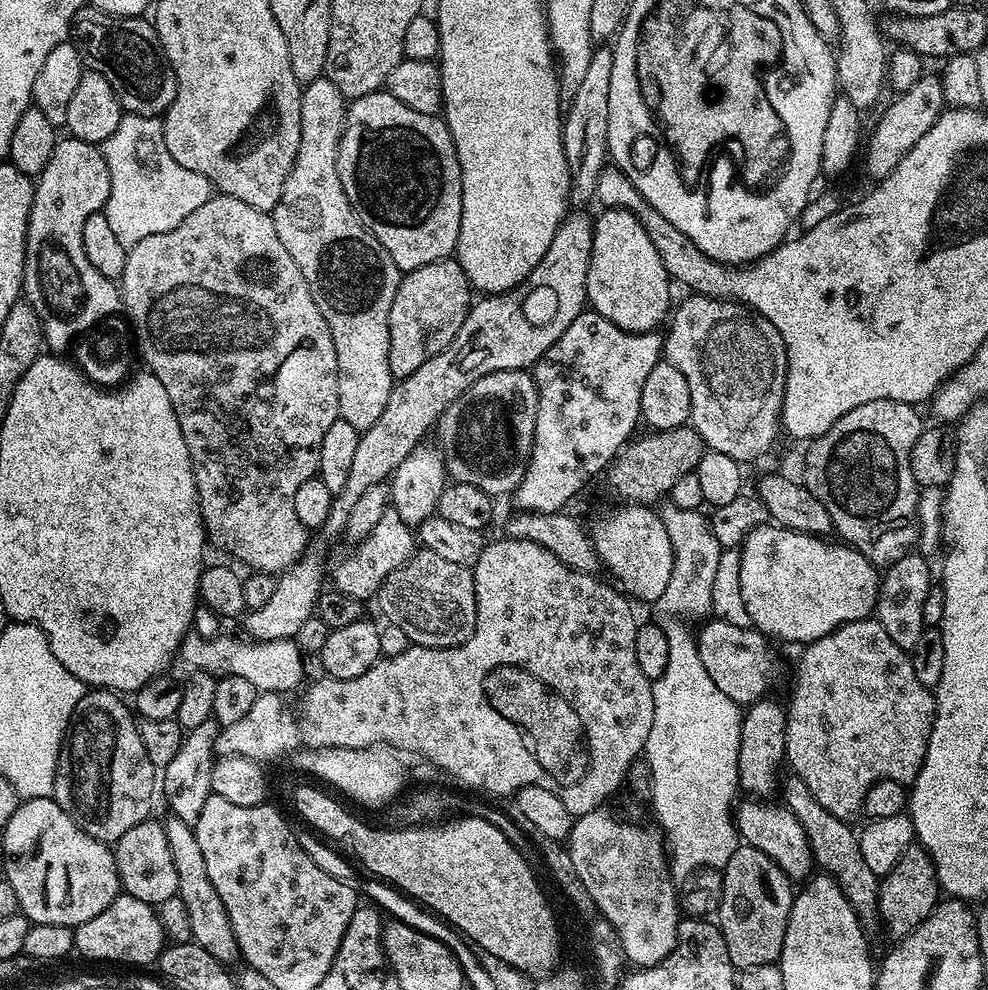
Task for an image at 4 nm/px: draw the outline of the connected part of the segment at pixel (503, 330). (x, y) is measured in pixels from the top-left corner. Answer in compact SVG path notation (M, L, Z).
M584 210L569 211L554 234L554 242L550 242L546 254L542 254L542 262L538 262L538 266L530 270L530 274L517 288L509 288L506 292L488 294L477 299L469 307L462 322L462 330L454 334L450 346L434 354L430 362L422 362L422 366L418 366L414 374L401 376L393 383L392 393L386 401L386 410L382 410L378 422L374 422L374 426L370 426L360 437L358 451L354 454L354 463L350 466L350 478L346 478L346 486L342 486L342 490L335 493L330 506L330 515L318 529L318 536L324 540L332 540L335 536L341 537L346 526L346 518L350 518L350 509L357 504L358 498L362 498L362 493L370 486L385 483L391 477L392 471L406 458L406 454L417 448L427 437L424 436L427 432L429 435L435 429L436 420L446 410L446 406L457 400L463 392L470 390L470 386L474 386L478 378L502 370L518 372L531 369L543 358L546 350L550 350L550 346L554 346L554 342L558 342L558 338L566 334L566 326L570 326L570 322L578 319L588 304L586 274L590 274L590 254L594 246L593 223L593 217L591 215L588 217Z

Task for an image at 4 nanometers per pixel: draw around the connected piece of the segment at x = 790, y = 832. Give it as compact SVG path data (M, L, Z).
M748 798L745 801L745 804L741 808L739 805L734 812L739 839L745 844L752 845L753 848L762 850L762 854L766 854L771 858L788 875L789 880L793 882L807 881L813 875L814 861L806 838L806 830L802 830L802 822L798 822L796 815L790 809L785 808L783 803L768 804L772 802L761 802L756 798Z

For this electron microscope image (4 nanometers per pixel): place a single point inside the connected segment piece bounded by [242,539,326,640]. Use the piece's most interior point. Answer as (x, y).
(297, 591)

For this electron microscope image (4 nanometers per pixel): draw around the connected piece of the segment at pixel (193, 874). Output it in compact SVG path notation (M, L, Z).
M175 818L165 819L163 826L166 830L166 842L170 842L170 854L174 857L174 870L178 870L178 894L182 902L186 902L186 911L190 913L192 940L202 946L202 950L214 954L214 958L218 958L221 964L231 965L231 960L238 956L236 935L230 926L226 906L222 906L222 898L218 898L218 890L214 890L210 874L206 874L206 862L202 859L195 827Z

